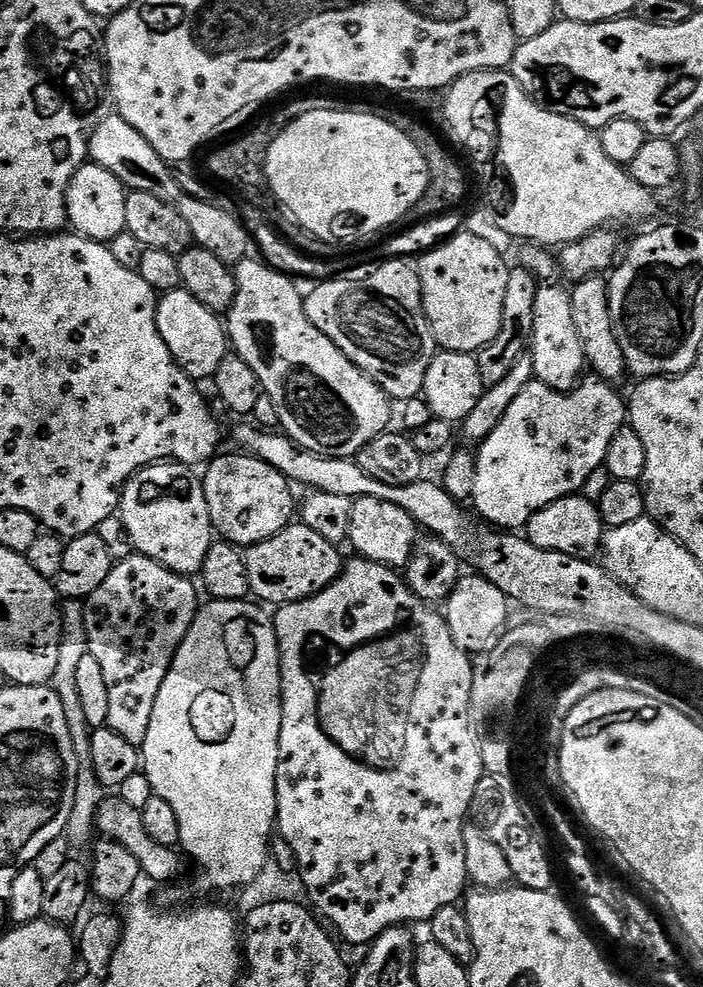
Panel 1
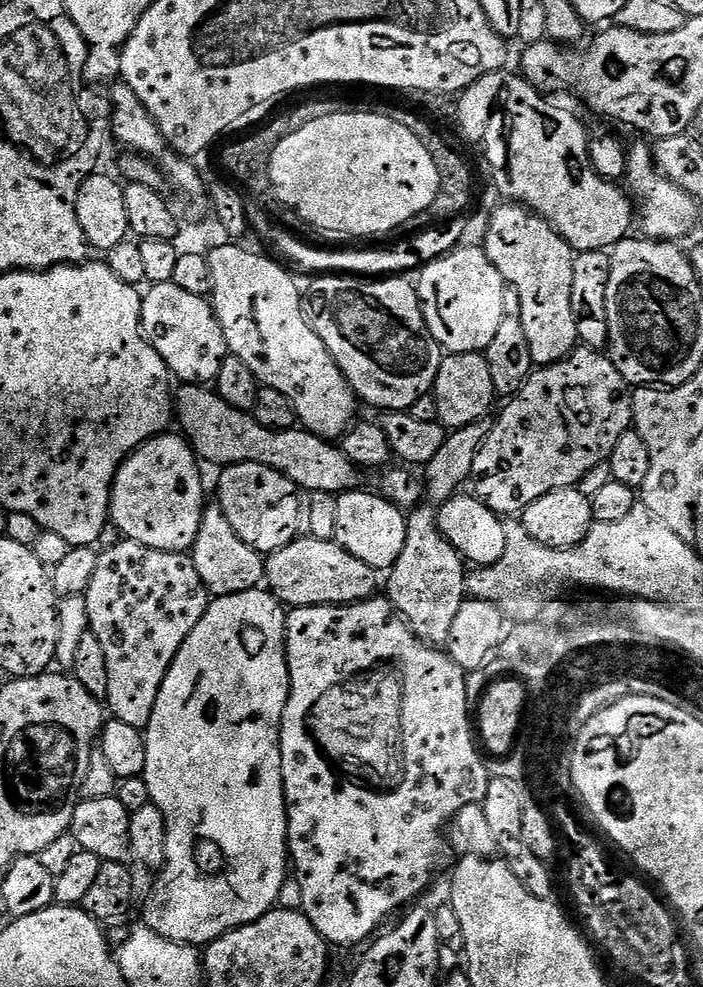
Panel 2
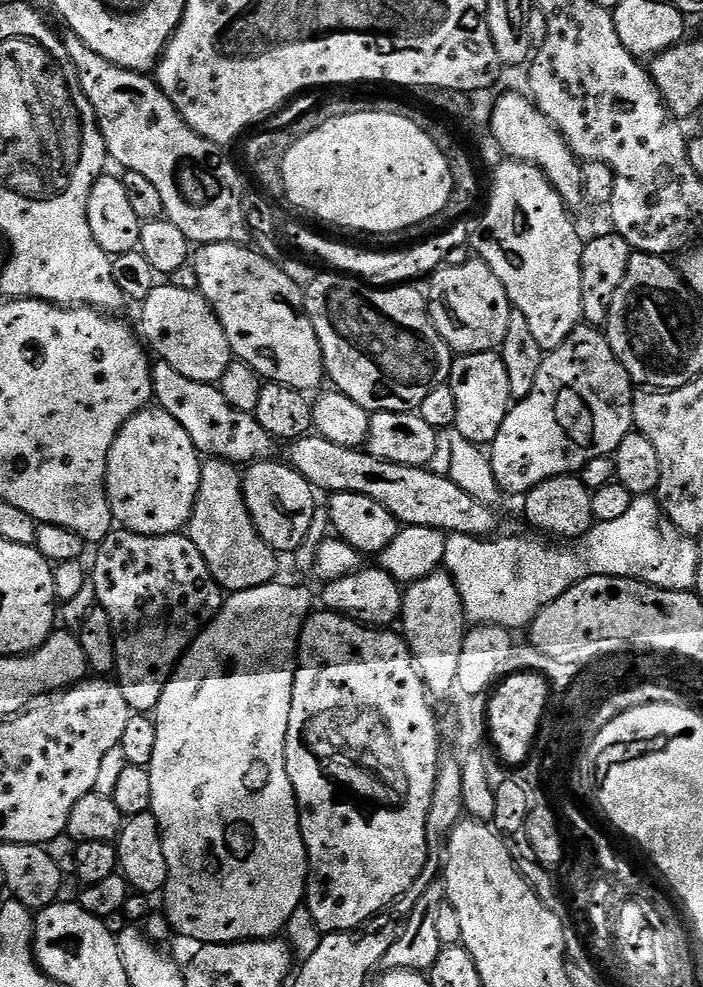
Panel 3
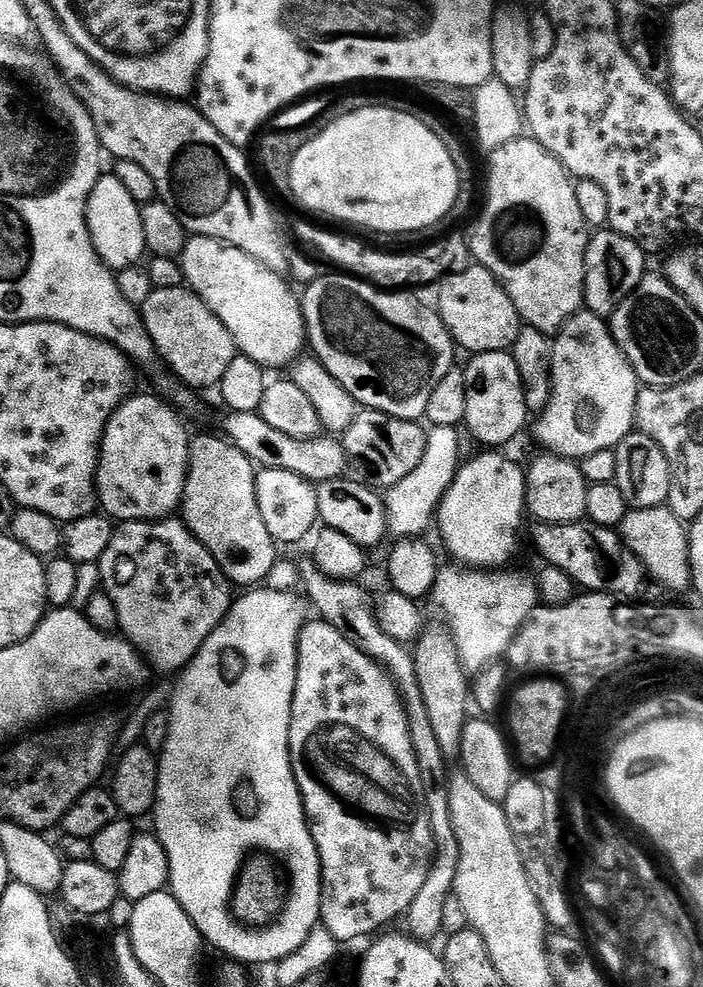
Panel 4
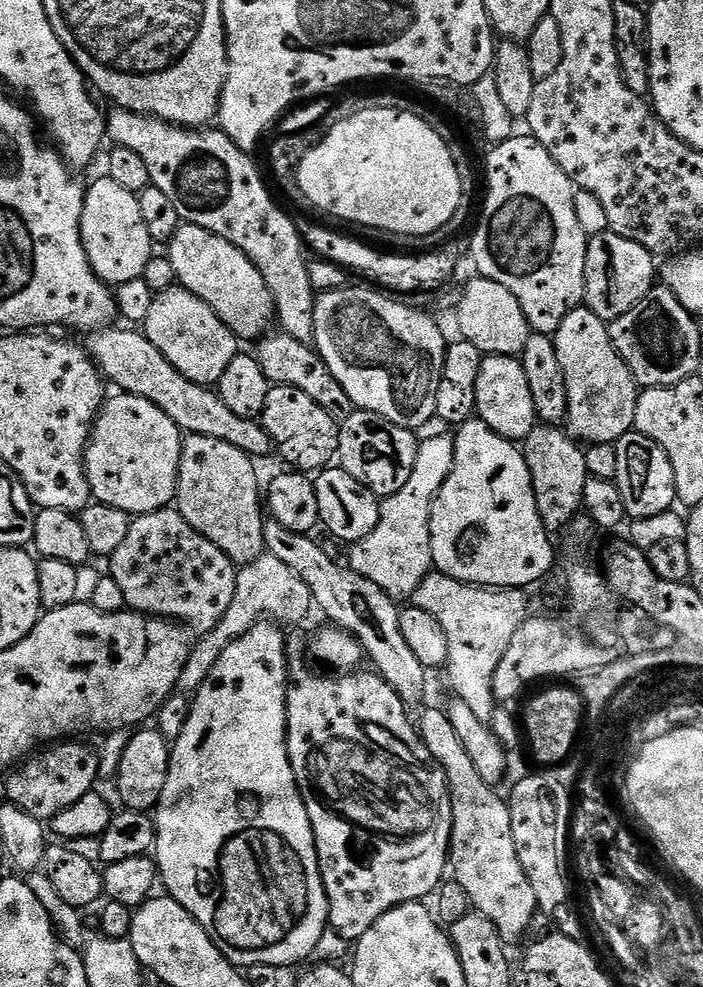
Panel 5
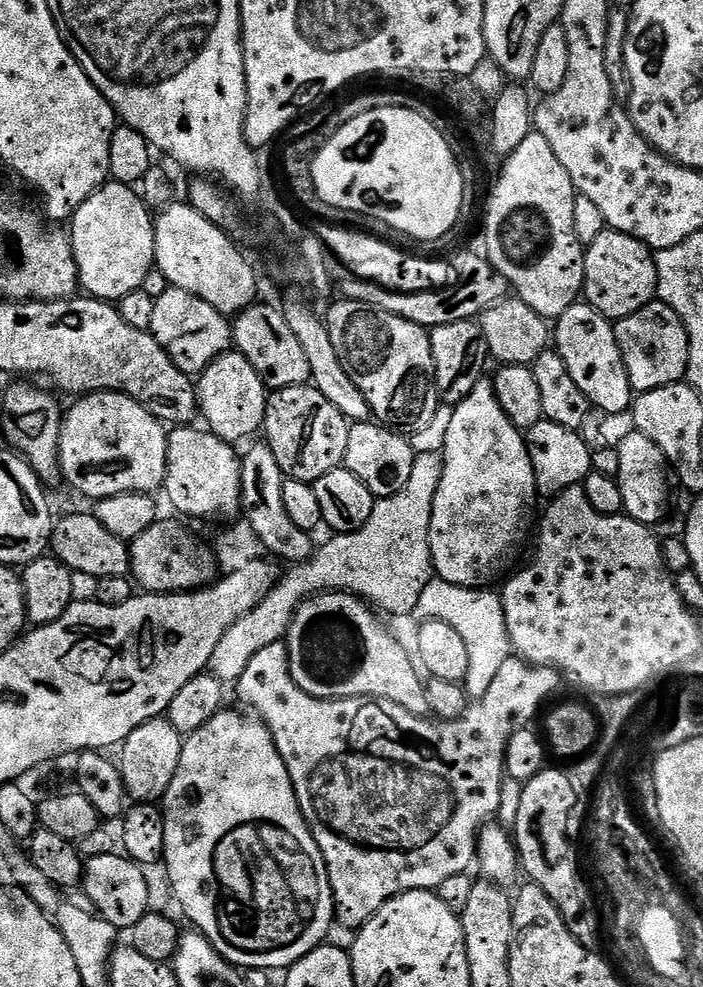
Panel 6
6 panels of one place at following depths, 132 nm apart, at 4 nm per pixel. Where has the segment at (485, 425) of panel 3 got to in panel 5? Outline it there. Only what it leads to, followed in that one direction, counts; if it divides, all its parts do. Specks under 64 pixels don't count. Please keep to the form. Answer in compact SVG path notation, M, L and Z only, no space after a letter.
M485 355L478 370L476 387L476 416L494 434L513 442L523 442L538 426L534 397L530 394L530 385L526 382L526 370L523 363L514 356Z

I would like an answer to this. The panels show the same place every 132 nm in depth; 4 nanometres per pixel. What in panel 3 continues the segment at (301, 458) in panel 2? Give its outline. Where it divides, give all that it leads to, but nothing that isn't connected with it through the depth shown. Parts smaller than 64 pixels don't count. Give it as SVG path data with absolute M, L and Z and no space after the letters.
M156 362L152 366L152 395L158 407L166 410L166 414L170 414L170 418L174 418L174 422L178 422L186 434L190 434L190 442L194 442L201 457L228 460L237 466L247 466L273 455L272 435L262 430L253 413L234 410L234 406L222 398L217 385L182 378L174 366Z

